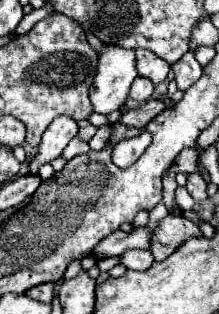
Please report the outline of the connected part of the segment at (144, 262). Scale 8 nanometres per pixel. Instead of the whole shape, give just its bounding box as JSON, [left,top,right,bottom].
[120,250,154,270]

